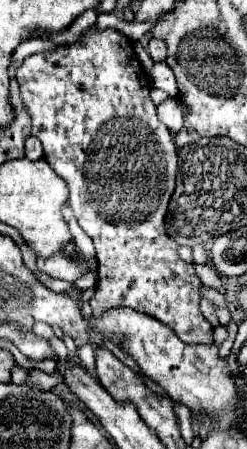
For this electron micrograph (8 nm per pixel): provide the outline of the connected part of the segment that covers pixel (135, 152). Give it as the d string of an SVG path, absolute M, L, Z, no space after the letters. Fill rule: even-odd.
M95 25L89 27L83 37L73 43L73 45L63 45L55 47L53 51L41 51L41 53L33 53L29 55L23 65L17 69L17 81L21 85L21 97L23 103L33 119L33 131L31 135L35 135L37 139L41 139L43 143L43 151L45 151L45 159L49 161L49 165L53 167L53 171L65 179L67 187L69 187L69 205L75 211L75 217L81 225L81 229L93 239L95 249L97 249L97 263L99 263L99 271L97 271L97 287L95 287L95 295L91 297L91 307L93 307L93 315L103 315L105 311L113 309L113 307L129 307L135 309L139 313L151 315L157 321L169 325L179 339L183 339L185 343L205 343L211 345L213 343L213 327L211 323L201 315L199 311L199 301L201 301L201 289L203 283L199 281L193 263L185 263L179 255L177 255L177 243L165 235L165 215L167 215L167 207L169 207L169 199L175 191L175 179L177 179L177 145L173 141L171 131L157 119L157 109L153 105L153 101L149 99L149 81L147 81L147 73L143 73L139 59L135 55L133 43L127 35L115 31L115 29L97 29Z

